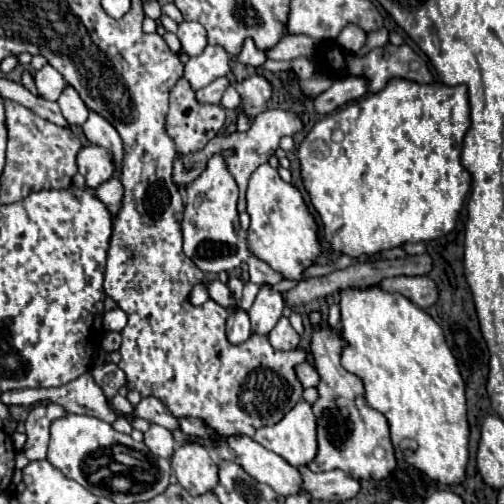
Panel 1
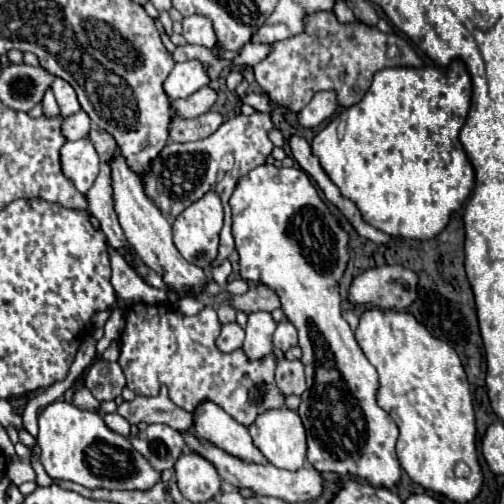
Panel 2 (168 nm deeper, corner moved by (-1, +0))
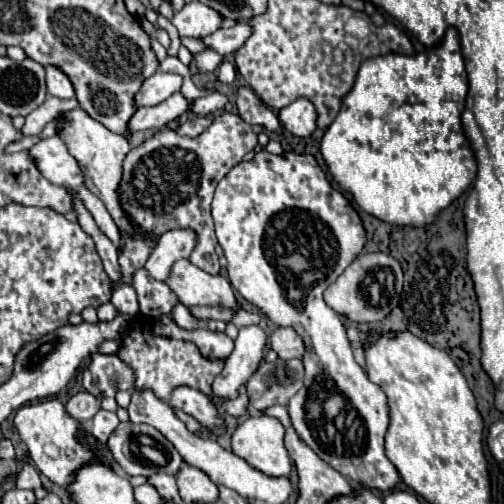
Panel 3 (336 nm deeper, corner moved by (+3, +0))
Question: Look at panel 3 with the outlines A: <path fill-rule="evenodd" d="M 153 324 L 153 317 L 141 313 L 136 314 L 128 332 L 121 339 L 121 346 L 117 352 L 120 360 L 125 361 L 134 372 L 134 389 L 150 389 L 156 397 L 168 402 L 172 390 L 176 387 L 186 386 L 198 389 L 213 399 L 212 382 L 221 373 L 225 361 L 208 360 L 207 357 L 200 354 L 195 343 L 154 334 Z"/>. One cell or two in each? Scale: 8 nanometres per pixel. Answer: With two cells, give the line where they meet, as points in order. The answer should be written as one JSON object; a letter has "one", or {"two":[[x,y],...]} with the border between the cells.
{"A":"one"}

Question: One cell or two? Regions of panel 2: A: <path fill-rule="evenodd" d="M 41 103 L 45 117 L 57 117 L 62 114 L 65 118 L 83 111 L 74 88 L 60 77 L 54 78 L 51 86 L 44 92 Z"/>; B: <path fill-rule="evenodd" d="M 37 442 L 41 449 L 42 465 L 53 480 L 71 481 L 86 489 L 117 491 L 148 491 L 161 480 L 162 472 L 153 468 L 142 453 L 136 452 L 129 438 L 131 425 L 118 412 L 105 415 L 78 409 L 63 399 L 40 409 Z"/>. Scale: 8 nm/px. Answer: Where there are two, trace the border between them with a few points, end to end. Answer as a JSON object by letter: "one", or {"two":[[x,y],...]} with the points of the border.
{"A":{"two":[[51,85],[53,97],[60,113]]},"B":{"two":[[103,415],[103,420],[112,429],[128,437]]}}

